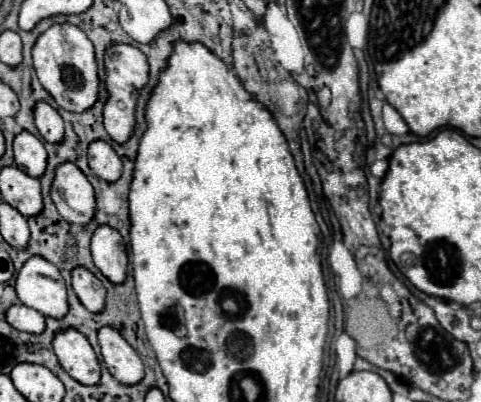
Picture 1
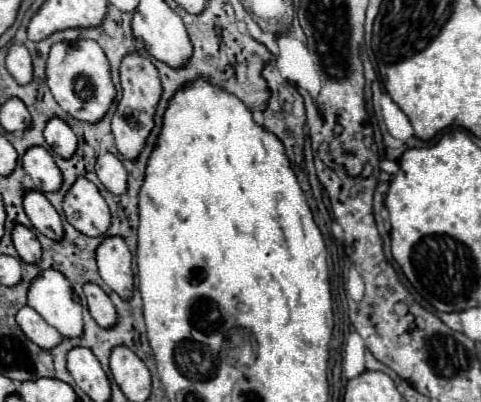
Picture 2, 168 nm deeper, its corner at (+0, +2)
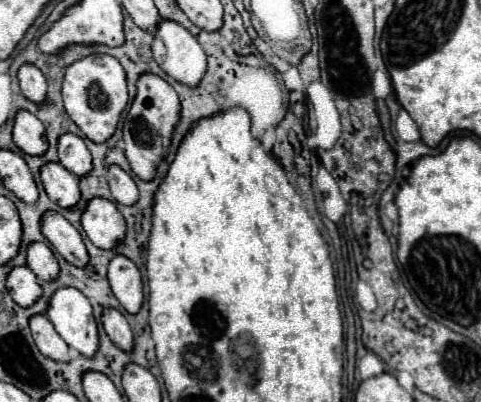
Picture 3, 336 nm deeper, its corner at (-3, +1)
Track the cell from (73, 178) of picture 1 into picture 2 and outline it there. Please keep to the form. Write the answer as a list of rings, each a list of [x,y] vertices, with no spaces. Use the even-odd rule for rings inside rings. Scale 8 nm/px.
[[[77,178],[65,196],[63,210],[67,222],[85,236],[103,236],[109,230],[109,206],[87,178]]]

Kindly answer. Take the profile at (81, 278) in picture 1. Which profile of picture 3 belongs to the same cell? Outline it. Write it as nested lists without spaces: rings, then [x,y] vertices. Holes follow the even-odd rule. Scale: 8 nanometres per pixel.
[[[104,309],[102,325],[104,325],[106,335],[112,339],[112,343],[116,343],[116,347],[120,347],[124,351],[132,349],[134,337],[132,337],[132,331],[130,331],[130,325],[128,325],[126,317],[120,311]]]

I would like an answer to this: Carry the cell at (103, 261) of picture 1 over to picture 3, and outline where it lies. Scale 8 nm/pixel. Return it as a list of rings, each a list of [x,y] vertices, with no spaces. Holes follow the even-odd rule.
[[[116,255],[108,265],[110,287],[128,313],[138,313],[144,301],[142,275],[132,259],[126,255]]]

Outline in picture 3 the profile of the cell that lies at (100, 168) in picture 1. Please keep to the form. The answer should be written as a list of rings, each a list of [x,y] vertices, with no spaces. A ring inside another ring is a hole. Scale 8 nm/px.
[[[120,165],[108,167],[108,185],[110,185],[110,191],[118,203],[122,203],[122,205],[136,203],[138,187],[136,187],[134,179]]]

